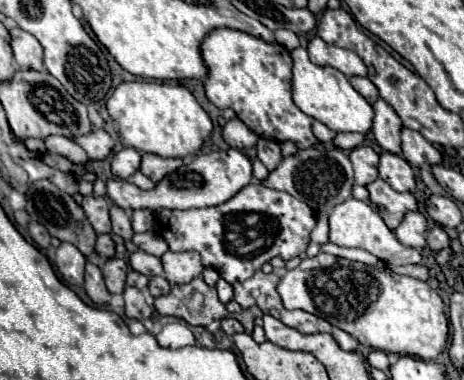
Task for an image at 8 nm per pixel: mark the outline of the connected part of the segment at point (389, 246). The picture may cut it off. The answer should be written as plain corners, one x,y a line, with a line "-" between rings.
348,198
342,204
336,204
328,212
328,224
330,224
330,242
346,248
362,248
370,254
394,264
394,266
415,265
422,262
422,256
416,248
408,248
396,240
392,230
384,224
384,220
374,212
374,208
368,202

